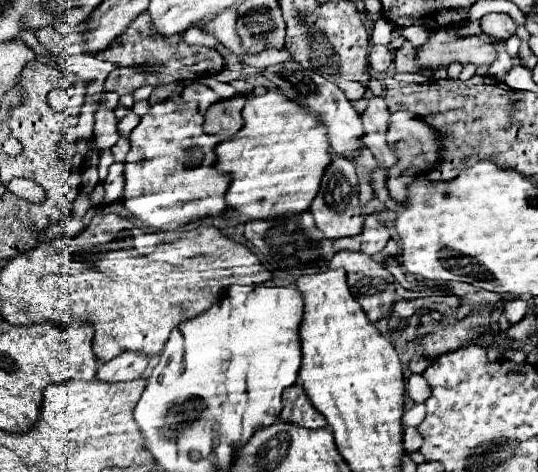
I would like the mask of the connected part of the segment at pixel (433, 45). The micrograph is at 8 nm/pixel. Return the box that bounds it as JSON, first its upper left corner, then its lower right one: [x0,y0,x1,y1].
[417,28,497,70]

